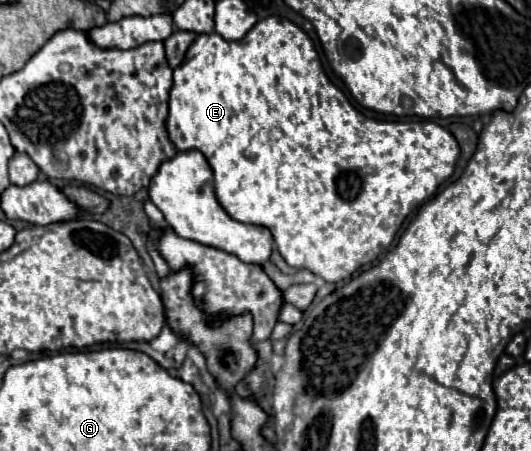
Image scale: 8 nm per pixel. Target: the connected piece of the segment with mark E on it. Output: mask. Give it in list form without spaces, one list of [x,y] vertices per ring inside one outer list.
[[[278,17],[258,21],[240,41],[228,43],[218,33],[198,35],[198,39],[186,51],[184,61],[174,69],[174,85],[170,89],[170,111],[166,127],[178,151],[198,149],[204,153],[214,171],[216,197],[232,219],[270,229],[276,249],[290,267],[308,269],[328,283],[350,279],[352,273],[356,273],[362,265],[372,263],[380,253],[384,253],[384,247],[390,247],[404,219],[424,201],[428,201],[438,191],[438,187],[452,175],[460,153],[456,139],[434,121],[376,121],[362,115],[356,107],[350,105],[350,101],[346,101],[346,95],[326,77],[310,37],[294,23]]]

